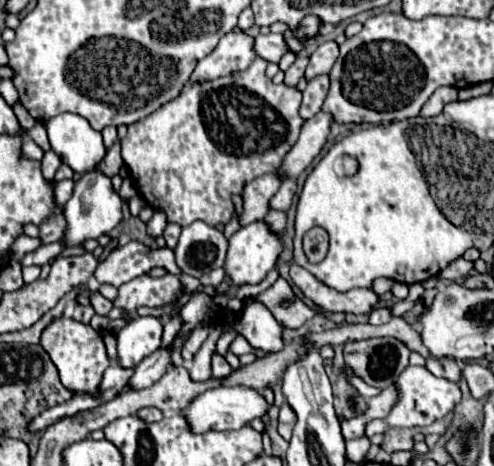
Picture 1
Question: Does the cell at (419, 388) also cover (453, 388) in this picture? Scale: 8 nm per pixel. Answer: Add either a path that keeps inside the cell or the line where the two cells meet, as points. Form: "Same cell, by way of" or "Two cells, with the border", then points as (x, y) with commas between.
Same cell, by way of (436, 385)

